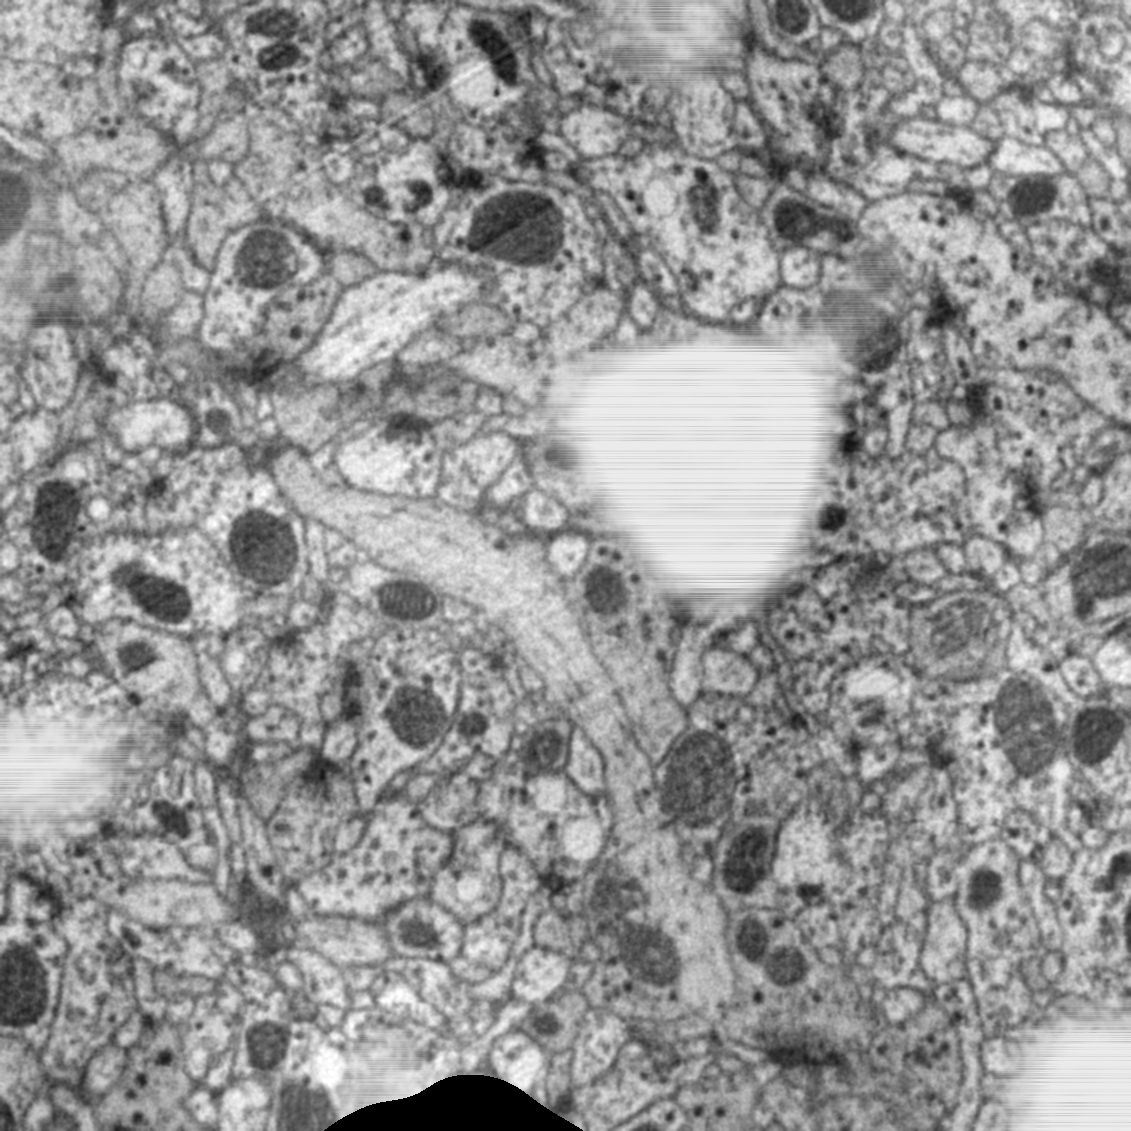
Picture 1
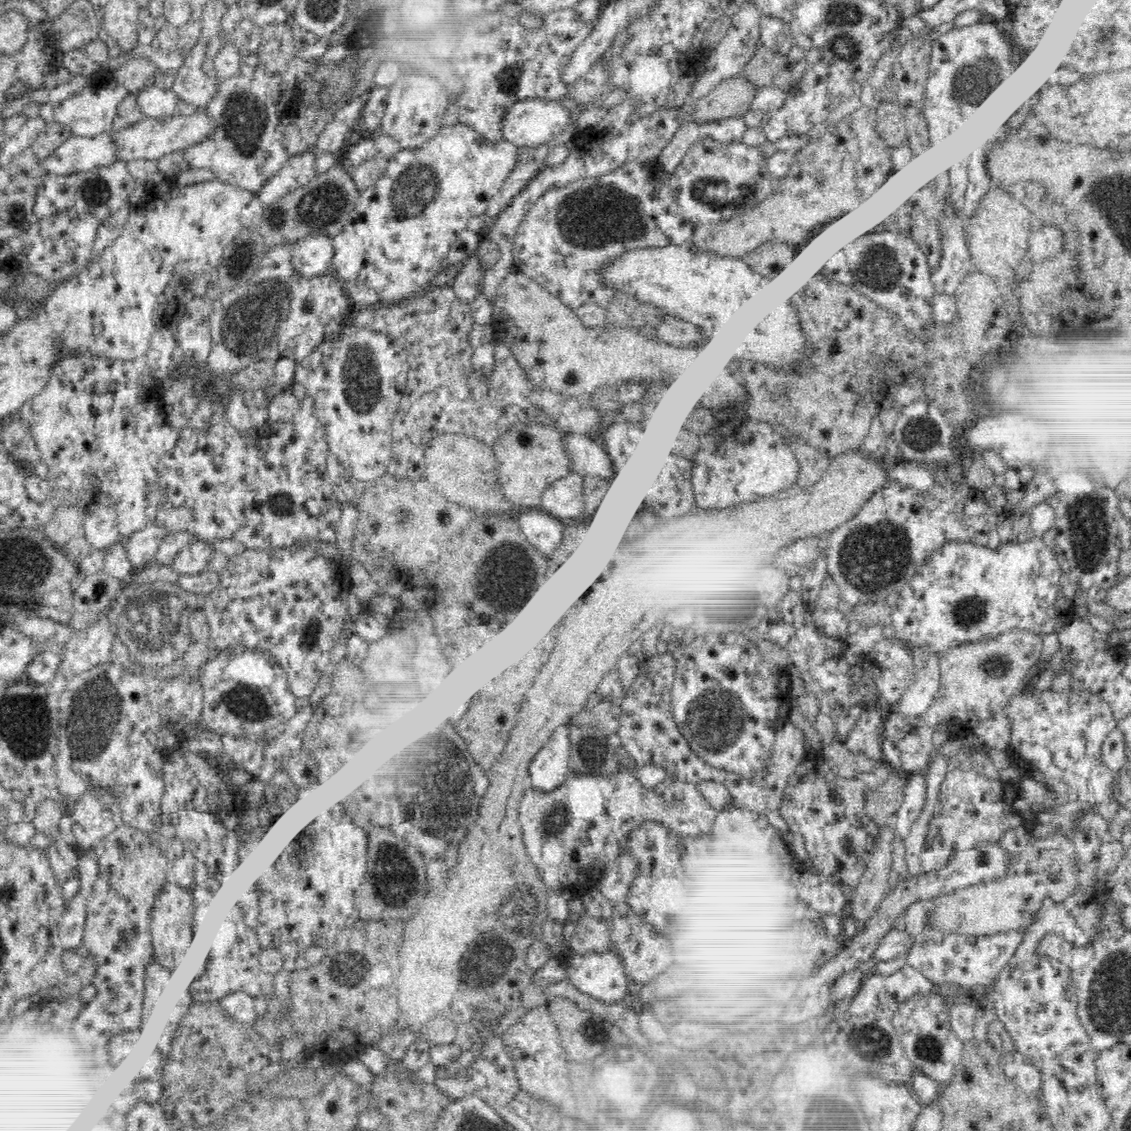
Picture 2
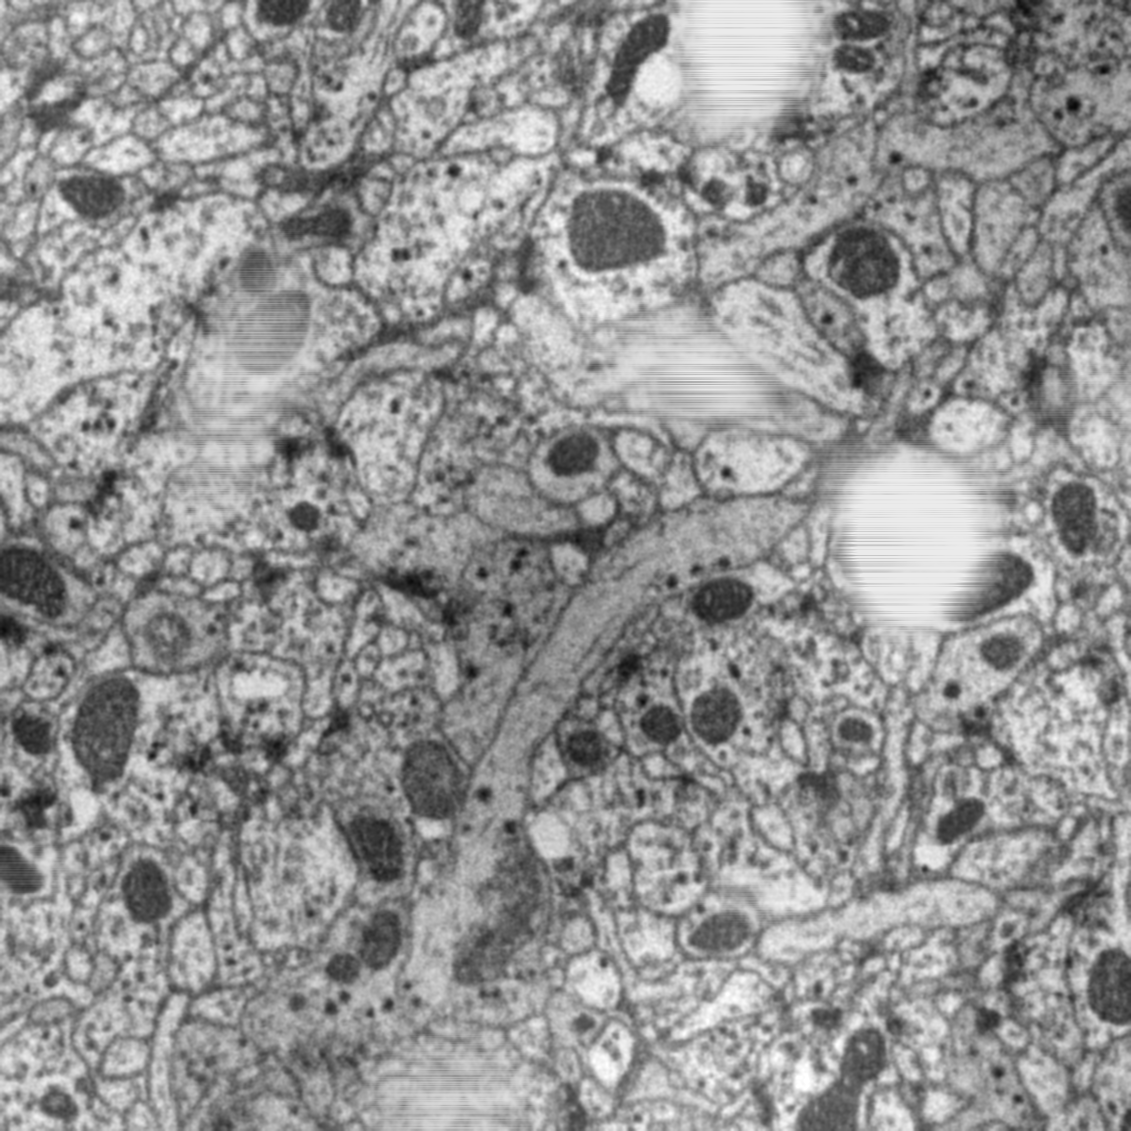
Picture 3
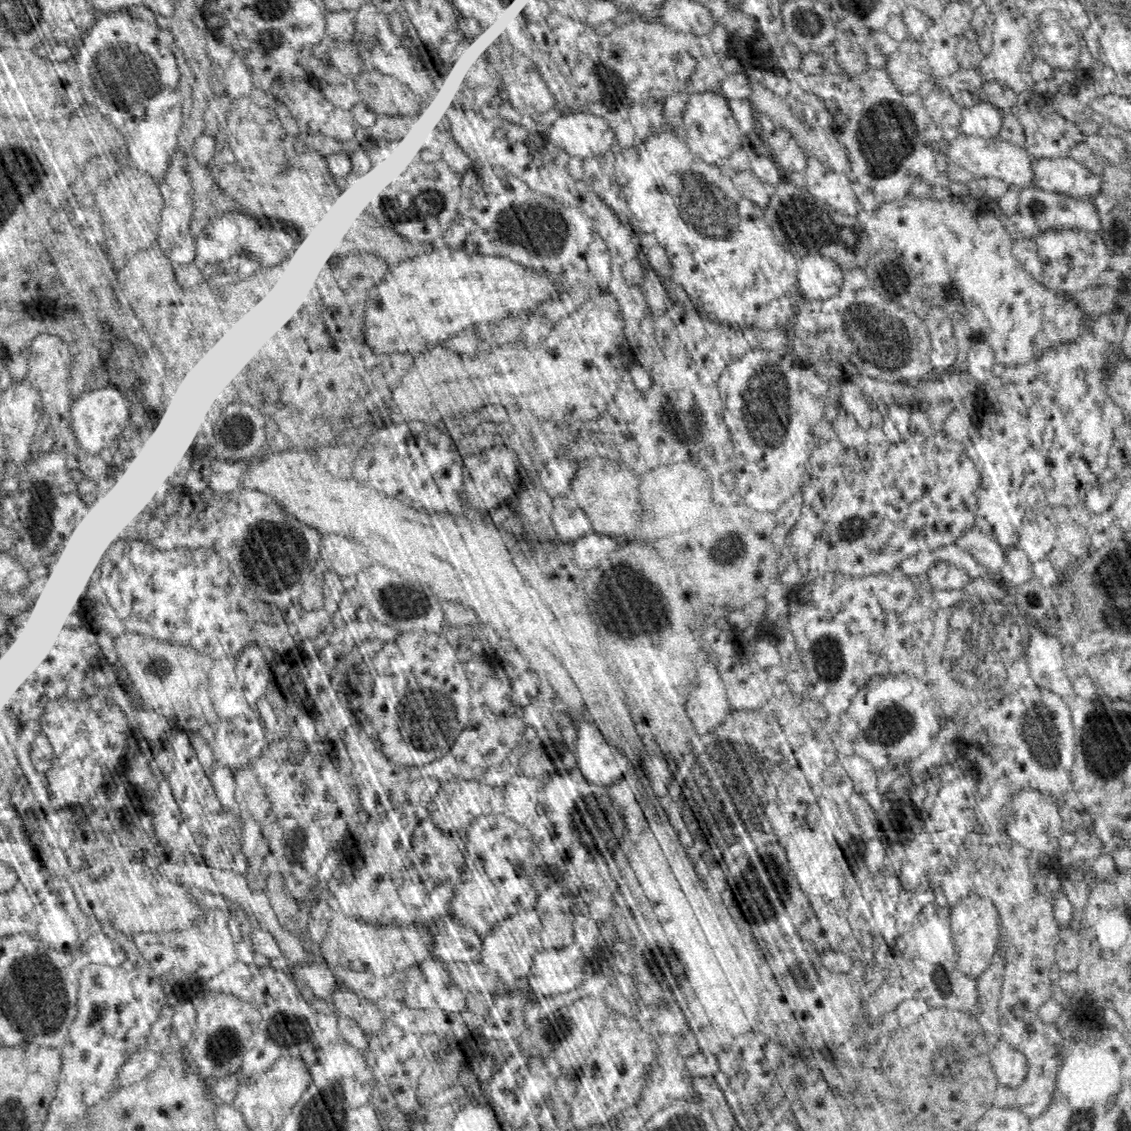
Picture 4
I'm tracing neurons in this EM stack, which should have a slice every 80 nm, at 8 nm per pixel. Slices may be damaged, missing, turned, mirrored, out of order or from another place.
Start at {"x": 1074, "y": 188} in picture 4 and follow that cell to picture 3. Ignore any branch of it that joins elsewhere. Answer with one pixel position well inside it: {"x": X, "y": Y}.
{"x": 124, "y": 156}

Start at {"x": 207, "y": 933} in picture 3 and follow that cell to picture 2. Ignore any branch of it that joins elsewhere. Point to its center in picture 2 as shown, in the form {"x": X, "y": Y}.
{"x": 170, "y": 917}

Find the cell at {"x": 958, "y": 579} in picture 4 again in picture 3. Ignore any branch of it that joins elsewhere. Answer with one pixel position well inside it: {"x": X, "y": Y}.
{"x": 207, "y": 567}

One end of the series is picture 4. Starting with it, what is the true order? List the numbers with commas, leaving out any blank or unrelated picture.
4, 2, 1, 3

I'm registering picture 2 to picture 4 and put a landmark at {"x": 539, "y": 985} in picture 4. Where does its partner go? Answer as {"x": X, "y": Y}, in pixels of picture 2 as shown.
{"x": 612, "y": 986}

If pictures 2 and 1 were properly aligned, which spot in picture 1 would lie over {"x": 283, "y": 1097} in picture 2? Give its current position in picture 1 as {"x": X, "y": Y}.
{"x": 851, "y": 1093}

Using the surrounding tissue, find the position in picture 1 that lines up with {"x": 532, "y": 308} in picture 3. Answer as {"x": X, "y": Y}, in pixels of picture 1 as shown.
{"x": 598, "y": 308}

